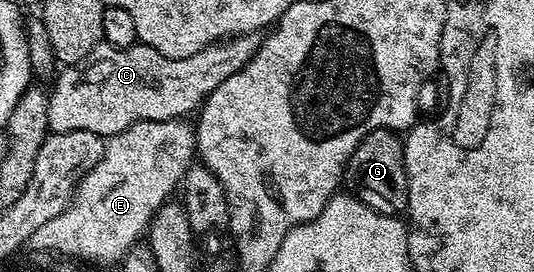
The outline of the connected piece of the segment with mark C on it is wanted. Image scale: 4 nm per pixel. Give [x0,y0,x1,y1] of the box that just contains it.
[48,32,261,138]

